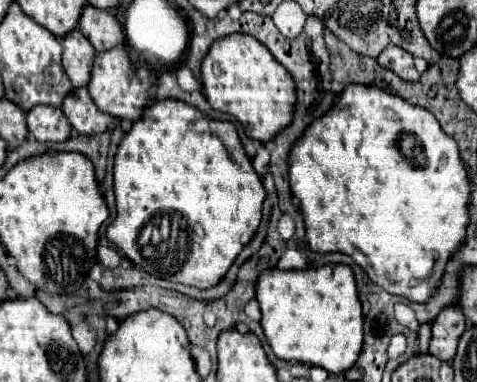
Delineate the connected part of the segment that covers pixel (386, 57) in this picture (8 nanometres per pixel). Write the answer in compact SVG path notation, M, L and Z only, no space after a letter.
M387 46L377 56L377 62L379 62L379 66L393 70L403 80L409 80L409 82L419 80L419 72L413 66L413 56L403 52L403 48L399 48L399 46Z

